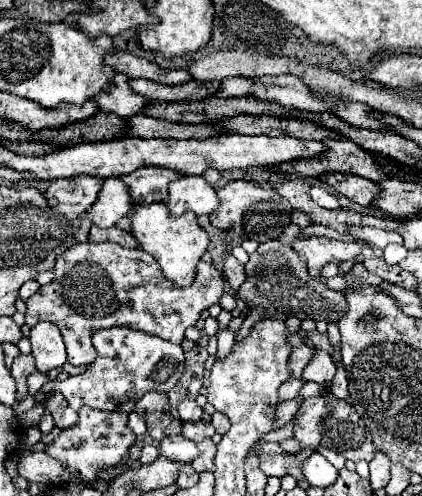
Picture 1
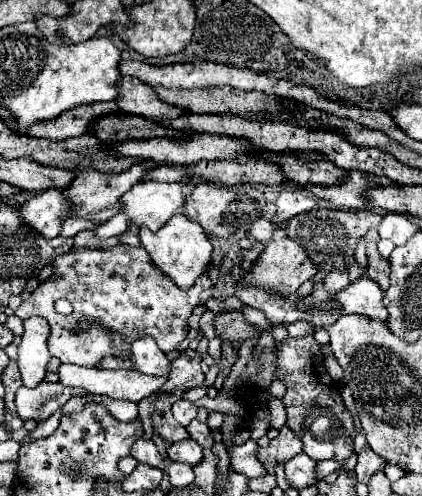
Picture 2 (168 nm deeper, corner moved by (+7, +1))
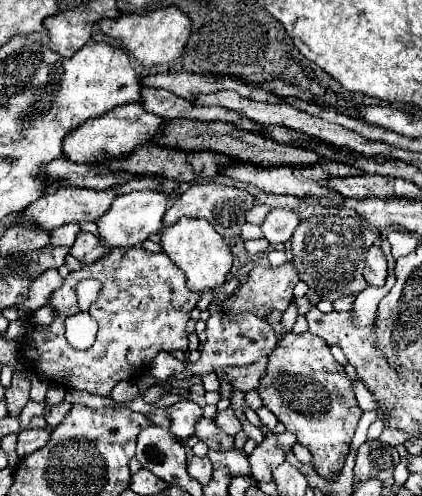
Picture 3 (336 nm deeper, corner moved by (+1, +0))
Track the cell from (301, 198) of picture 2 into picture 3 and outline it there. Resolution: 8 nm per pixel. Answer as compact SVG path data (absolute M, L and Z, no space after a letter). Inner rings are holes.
M274 208L266 220L262 222L262 232L264 232L264 238L272 244L282 244L282 242L288 242L294 228L298 226L300 218L298 218L298 212L292 210L292 208Z

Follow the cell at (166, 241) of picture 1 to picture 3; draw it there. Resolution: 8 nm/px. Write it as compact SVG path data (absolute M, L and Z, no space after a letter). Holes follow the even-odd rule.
M180 218L174 226L166 226L160 232L162 250L168 258L186 274L186 286L194 292L218 288L226 282L226 274L232 268L232 254L222 236L214 230L214 226L200 218Z

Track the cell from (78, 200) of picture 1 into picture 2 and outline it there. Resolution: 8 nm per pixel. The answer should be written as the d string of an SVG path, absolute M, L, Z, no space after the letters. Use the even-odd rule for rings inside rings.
M48 189L44 193L34 195L20 207L20 219L24 225L38 231L42 237L52 239L58 237L64 215L72 205L64 199L62 191Z

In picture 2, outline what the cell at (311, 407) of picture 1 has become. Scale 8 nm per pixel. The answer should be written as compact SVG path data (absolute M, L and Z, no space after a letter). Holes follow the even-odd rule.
M286 425L280 429L280 435L270 441L268 447L256 449L256 457L268 473L274 473L274 467L278 463L286 463L298 453L302 453L302 443Z

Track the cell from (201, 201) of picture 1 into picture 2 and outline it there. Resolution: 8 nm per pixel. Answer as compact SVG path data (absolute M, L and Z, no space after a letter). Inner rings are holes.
M142 181L120 197L128 227L148 227L158 231L172 215L182 213L184 189L180 183Z

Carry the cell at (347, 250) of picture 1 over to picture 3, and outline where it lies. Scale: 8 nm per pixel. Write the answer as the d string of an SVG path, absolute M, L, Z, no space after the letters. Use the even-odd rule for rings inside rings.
M294 262L272 268L272 266L256 266L244 284L240 284L234 294L224 302L224 308L230 312L254 312L264 318L268 310L286 310L292 300L292 290L298 284L298 270Z

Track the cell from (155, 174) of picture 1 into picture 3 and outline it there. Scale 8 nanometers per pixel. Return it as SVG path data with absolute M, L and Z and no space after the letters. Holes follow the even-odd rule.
M58 188L50 196L38 198L22 216L32 218L40 228L52 232L62 224L98 220L110 208L116 198L116 188L110 190L86 190L86 188Z

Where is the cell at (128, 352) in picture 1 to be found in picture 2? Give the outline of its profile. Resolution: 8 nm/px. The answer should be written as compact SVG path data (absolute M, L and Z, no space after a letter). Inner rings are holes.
M144 337L132 343L132 361L136 365L136 371L142 371L146 375L160 377L170 371L166 353L156 347L156 341L152 337Z

